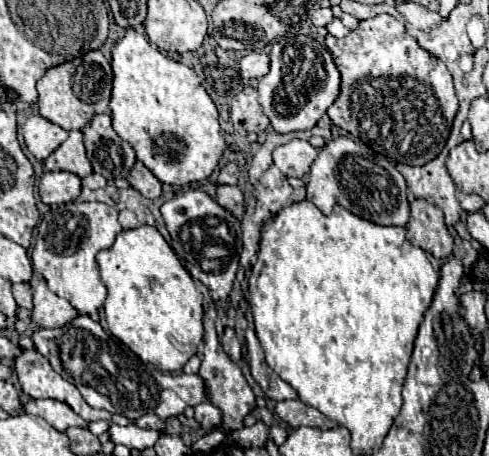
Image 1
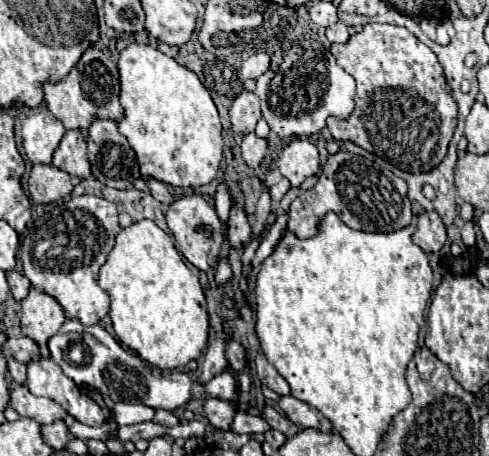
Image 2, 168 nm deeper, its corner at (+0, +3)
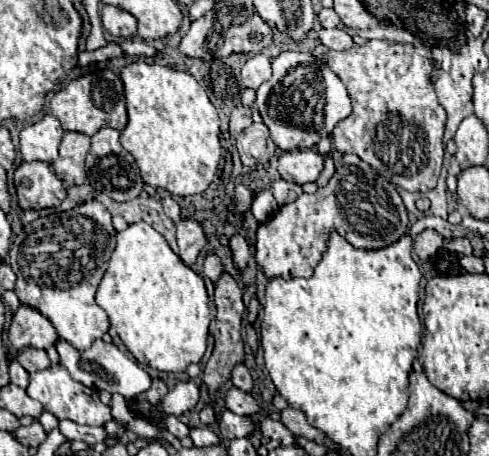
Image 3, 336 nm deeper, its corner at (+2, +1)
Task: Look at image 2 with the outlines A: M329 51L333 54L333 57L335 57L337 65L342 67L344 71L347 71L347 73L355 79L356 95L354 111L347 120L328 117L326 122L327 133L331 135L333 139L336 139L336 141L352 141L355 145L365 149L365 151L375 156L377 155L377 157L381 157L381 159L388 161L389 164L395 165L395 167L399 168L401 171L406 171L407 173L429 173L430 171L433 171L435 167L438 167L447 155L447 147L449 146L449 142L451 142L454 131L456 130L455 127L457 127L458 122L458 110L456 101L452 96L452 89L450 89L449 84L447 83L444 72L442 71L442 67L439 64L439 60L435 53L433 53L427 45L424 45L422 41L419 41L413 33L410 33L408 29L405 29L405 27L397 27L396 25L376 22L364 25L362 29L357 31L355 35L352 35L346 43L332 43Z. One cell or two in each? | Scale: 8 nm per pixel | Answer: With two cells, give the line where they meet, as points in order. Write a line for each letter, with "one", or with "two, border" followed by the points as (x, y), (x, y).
A: one

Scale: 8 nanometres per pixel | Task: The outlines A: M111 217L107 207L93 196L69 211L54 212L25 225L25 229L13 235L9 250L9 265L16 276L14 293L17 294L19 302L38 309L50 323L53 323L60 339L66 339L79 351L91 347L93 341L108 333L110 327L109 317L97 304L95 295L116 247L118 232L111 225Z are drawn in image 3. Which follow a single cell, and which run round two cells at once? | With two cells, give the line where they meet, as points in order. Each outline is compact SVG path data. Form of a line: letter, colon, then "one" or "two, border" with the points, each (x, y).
A: one

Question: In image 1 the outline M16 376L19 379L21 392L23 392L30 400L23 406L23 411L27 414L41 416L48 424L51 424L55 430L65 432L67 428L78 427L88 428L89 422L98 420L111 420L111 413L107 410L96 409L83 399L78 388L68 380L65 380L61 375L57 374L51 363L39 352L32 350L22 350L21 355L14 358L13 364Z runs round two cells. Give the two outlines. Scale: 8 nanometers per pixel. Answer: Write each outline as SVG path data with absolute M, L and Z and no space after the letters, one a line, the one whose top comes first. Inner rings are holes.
M34 349L32 350L22 350L21 355L14 358L13 364L14 371L16 372L16 376L19 379L19 384L21 387L21 392L23 392L31 399L52 399L59 400L60 402L64 402L68 407L72 408L72 411L75 411L76 414L79 414L81 418L85 419L86 422L95 422L98 420L111 420L111 413L107 412L107 410L96 409L83 399L81 393L79 393L78 388L74 386L68 380L65 380L61 377L61 375L57 374L51 363L47 358L44 358L43 355L40 355L39 352L36 352Z
M30 399L24 404L23 411L27 414L41 416L60 432L65 432L67 428L71 427L88 428L88 422L85 419L59 400Z

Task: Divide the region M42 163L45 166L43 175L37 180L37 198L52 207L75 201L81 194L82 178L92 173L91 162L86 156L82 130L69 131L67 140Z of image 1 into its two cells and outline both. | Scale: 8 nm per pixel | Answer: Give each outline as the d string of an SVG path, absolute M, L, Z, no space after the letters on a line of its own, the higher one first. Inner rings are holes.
M71 130L65 142L42 162L49 171L72 172L79 178L92 173L91 162L86 156L82 130Z
M44 169L40 180L37 180L37 198L42 200L45 205L56 206L73 202L81 194L82 178L72 172L66 171L49 171Z

